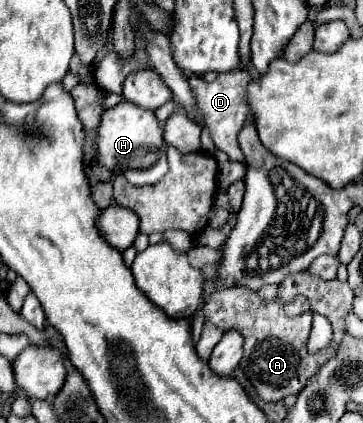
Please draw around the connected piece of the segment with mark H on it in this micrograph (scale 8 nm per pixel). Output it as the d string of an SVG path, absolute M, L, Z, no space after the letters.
M122 102L114 108L104 110L98 128L96 158L108 166L112 172L120 172L132 184L156 184L168 172L166 162L166 142L162 122L152 110L134 106L132 102Z

